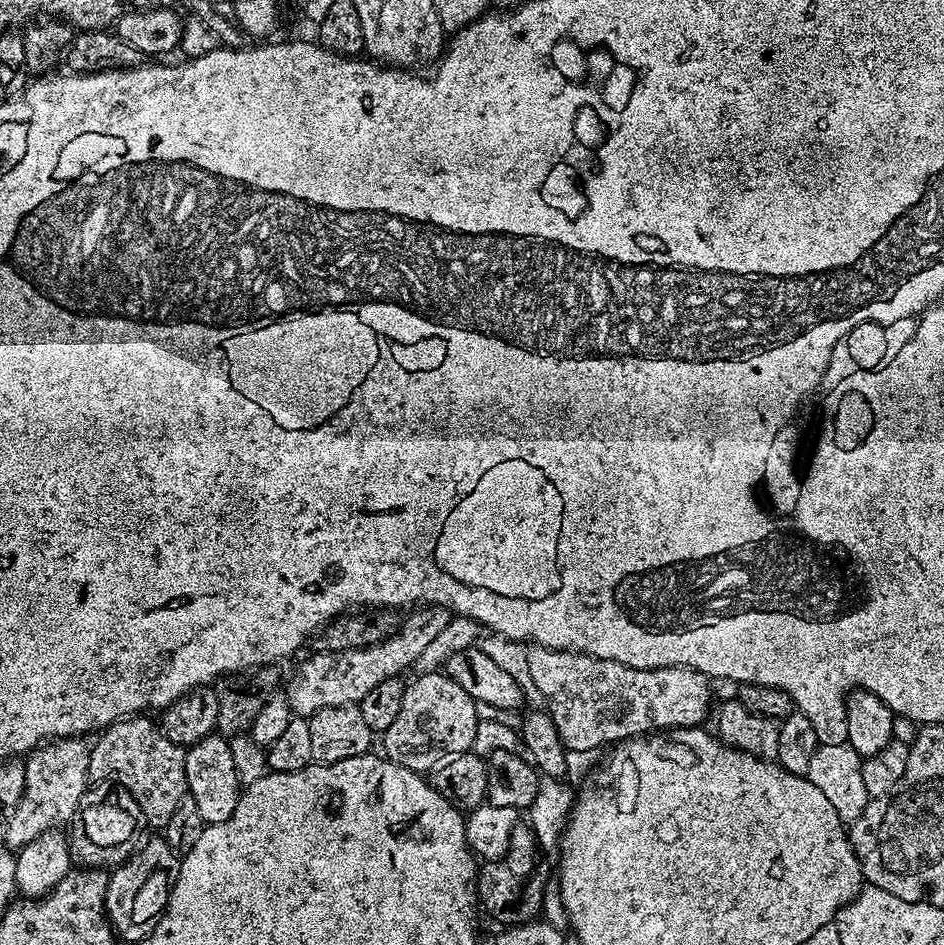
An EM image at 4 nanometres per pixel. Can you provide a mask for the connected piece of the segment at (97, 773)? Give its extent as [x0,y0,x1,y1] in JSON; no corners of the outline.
[88,714,187,823]

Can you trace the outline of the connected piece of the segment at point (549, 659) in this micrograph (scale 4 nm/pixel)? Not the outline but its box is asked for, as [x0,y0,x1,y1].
[527,644,712,754]

